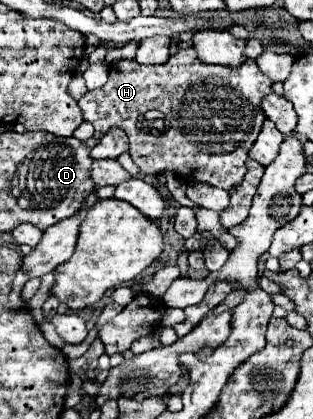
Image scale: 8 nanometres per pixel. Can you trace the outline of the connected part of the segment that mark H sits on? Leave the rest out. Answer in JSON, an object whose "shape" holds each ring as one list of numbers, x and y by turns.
{"shape":[[190,47,190,49,178,49,178,53,174,53,166,65,140,65,130,59,110,63,110,77,106,85,88,91,78,101,78,105,82,109,84,121,92,123,96,131,108,133,112,127,120,127,128,137,134,135,134,131,136,135,140,135,140,131,136,129,138,119,134,119,134,113,146,113,150,109,162,111,170,127,162,131,162,135,148,133,146,139,140,139,130,145,130,157,140,167,140,171,144,175,158,175,170,171,178,179,188,179,184,181,188,185,206,183,230,191,238,187,244,179,248,151,254,145,266,119,262,111,262,99,270,93,272,93,272,81,258,69,256,61,248,59,238,69,222,65,206,65,202,61,196,61,196,51]]}

